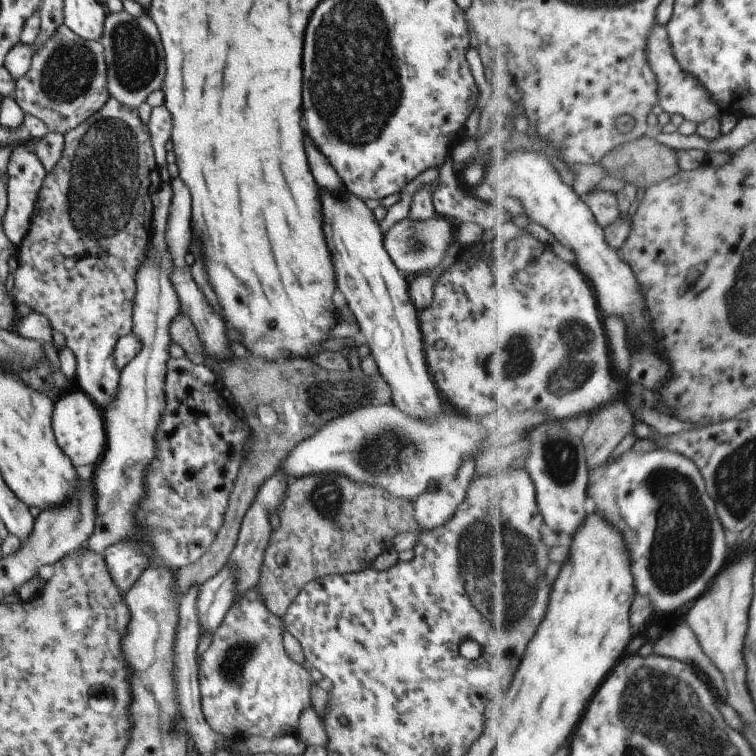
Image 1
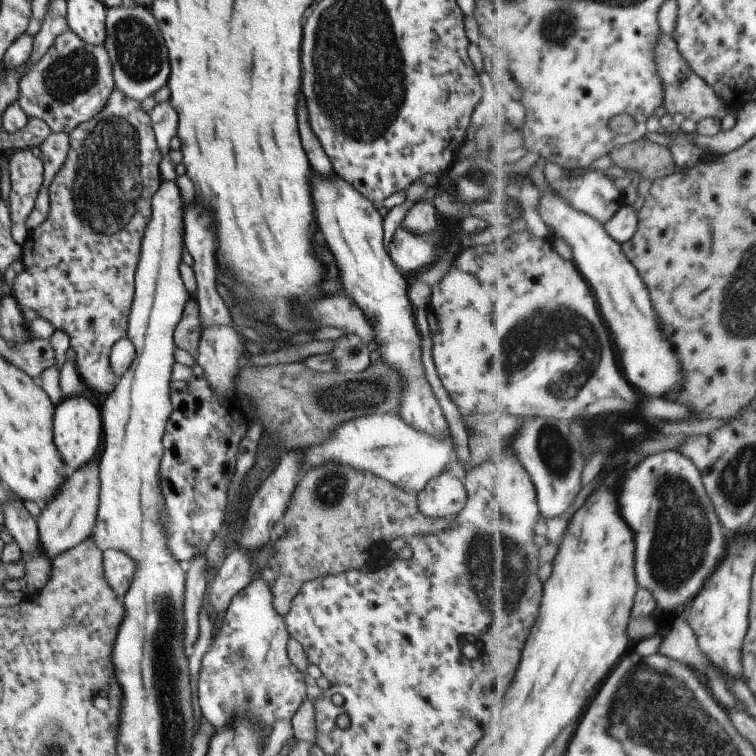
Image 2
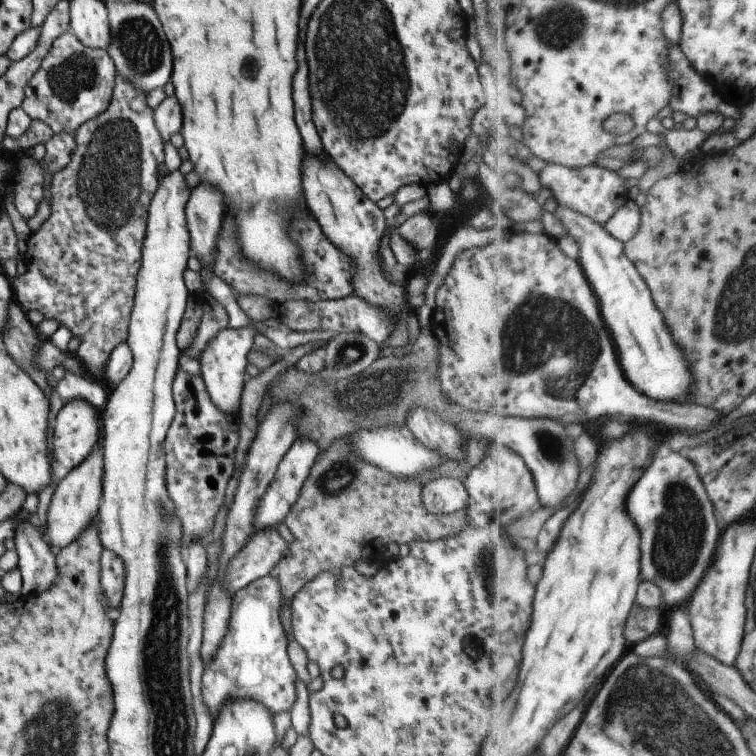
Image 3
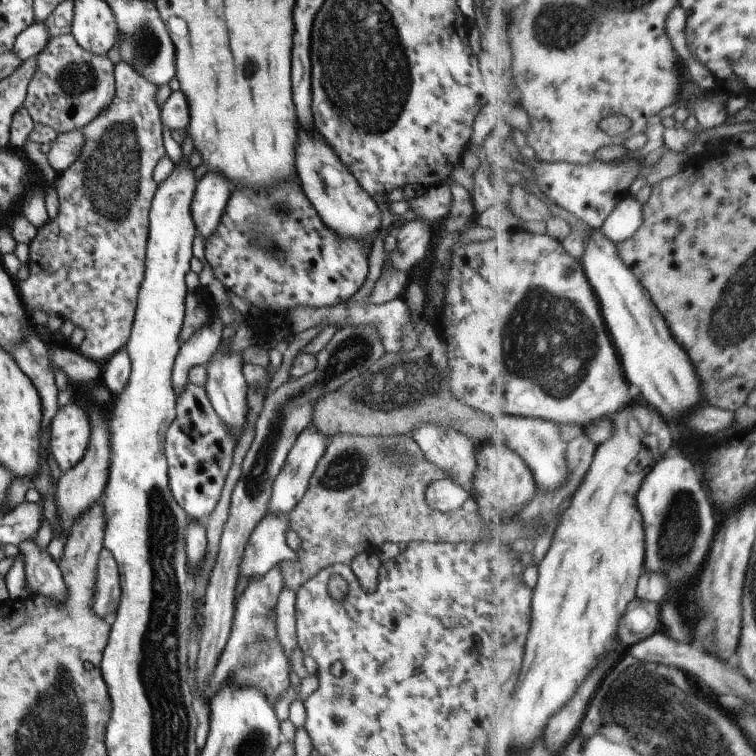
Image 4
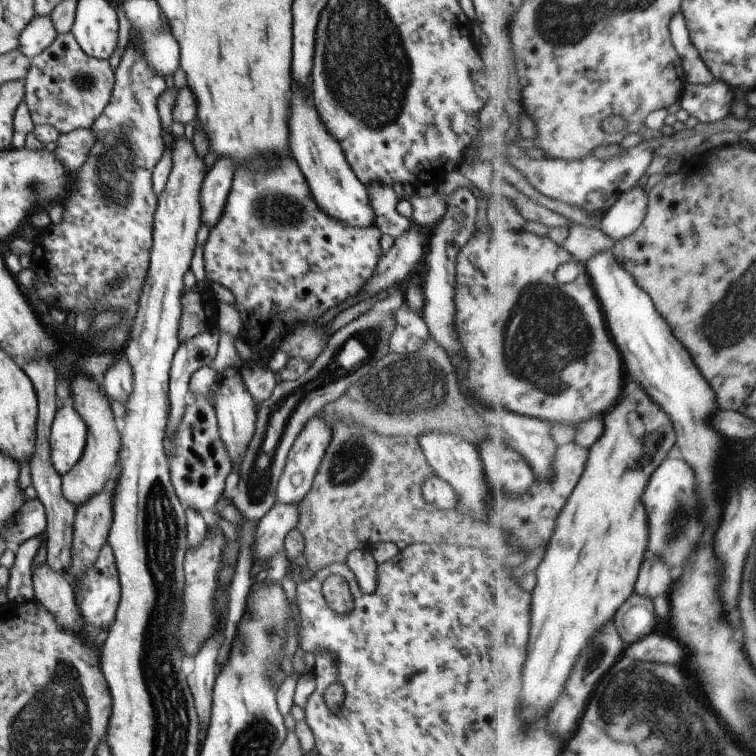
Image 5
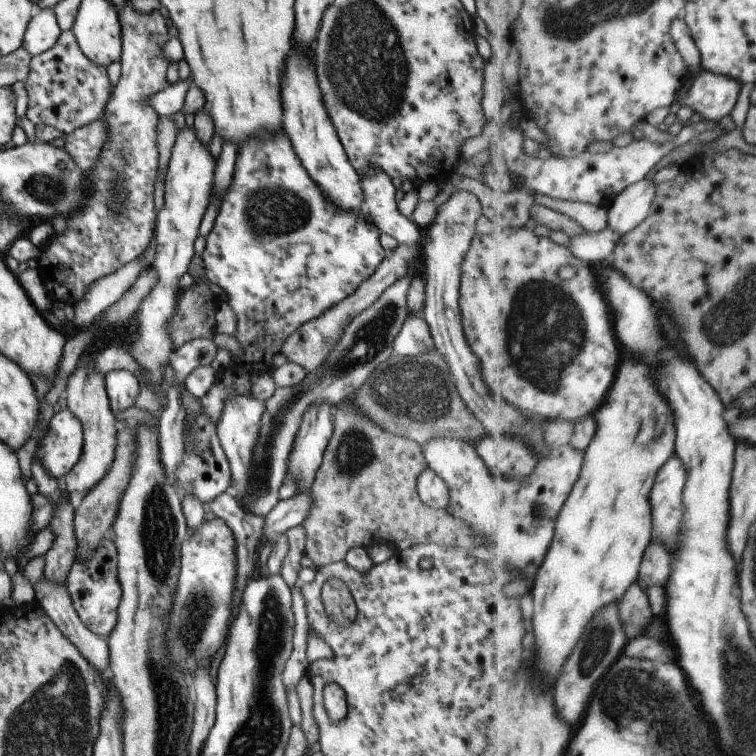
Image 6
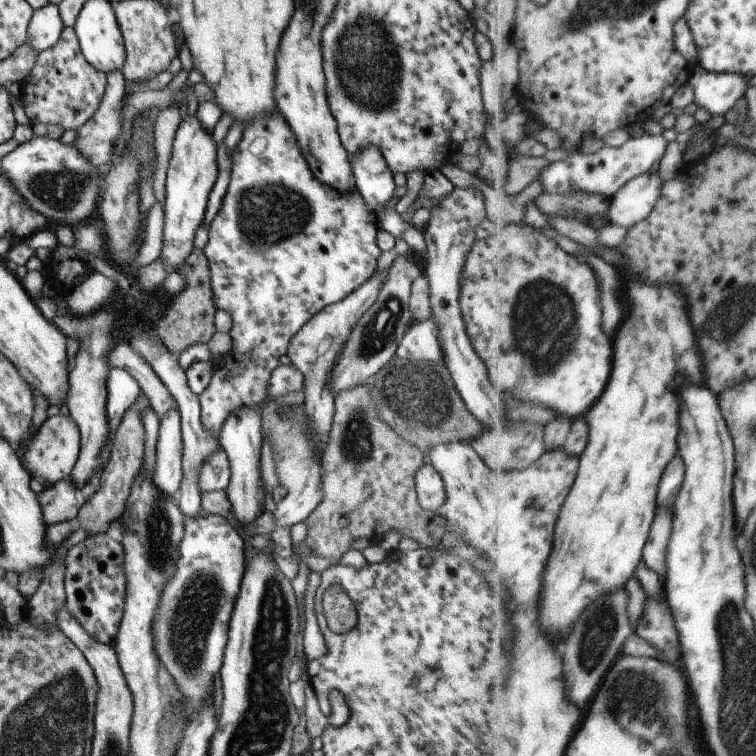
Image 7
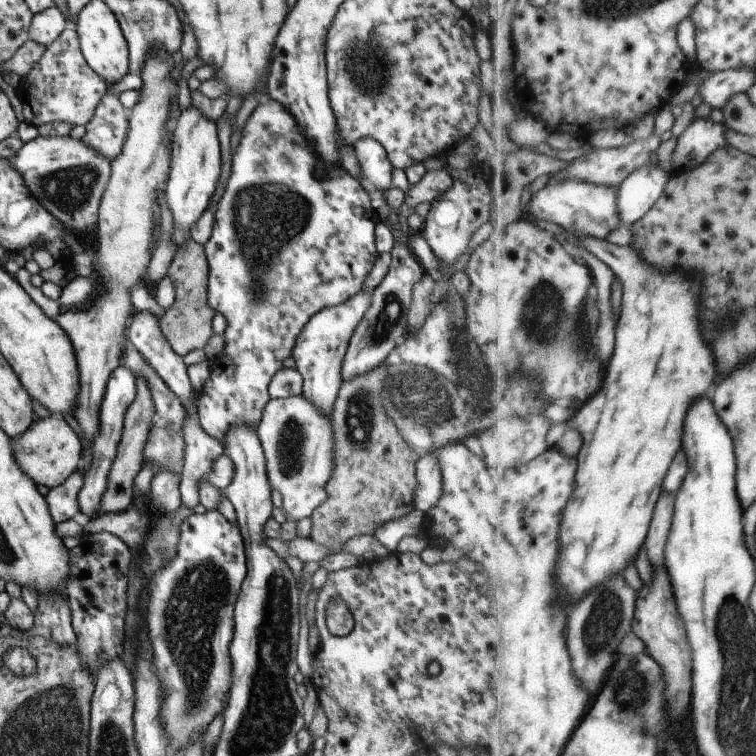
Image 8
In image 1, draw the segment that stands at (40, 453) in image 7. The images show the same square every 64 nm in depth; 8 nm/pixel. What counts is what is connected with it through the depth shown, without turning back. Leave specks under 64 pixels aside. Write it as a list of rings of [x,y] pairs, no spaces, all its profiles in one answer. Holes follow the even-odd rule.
[[[70,387],[60,393],[53,403],[51,428],[59,450],[69,458],[73,468],[91,466],[99,460],[105,446],[105,429],[101,410],[78,388]]]

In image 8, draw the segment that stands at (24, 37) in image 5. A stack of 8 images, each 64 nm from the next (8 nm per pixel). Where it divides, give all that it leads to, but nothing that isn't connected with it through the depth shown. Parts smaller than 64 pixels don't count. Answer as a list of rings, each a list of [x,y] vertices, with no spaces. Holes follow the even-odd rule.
[[[51,4],[46,10],[33,14],[28,36],[33,43],[47,47],[59,37],[66,26],[65,16]]]

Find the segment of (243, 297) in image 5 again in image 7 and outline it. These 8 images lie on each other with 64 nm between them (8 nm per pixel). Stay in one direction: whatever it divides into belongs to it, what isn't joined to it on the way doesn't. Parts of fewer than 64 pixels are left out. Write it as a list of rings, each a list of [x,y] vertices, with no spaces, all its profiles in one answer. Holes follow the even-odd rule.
[[[263,116],[253,120],[241,136],[241,142],[237,144],[233,156],[231,156],[231,170],[229,170],[229,184],[221,206],[215,218],[210,223],[208,230],[208,238],[202,254],[206,259],[208,274],[210,279],[211,301],[215,309],[224,309],[231,315],[232,328],[227,333],[232,341],[232,352],[229,354],[227,362],[223,370],[213,373],[210,381],[210,388],[203,390],[198,397],[200,407],[200,424],[202,428],[211,432],[213,436],[218,434],[221,424],[228,415],[240,409],[242,405],[259,405],[266,402],[267,396],[266,384],[272,371],[279,365],[278,358],[286,354],[289,340],[296,334],[317,312],[324,309],[325,306],[337,303],[346,298],[353,290],[356,290],[363,282],[366,282],[376,269],[377,259],[382,253],[377,248],[376,236],[378,226],[376,225],[376,217],[364,208],[362,199],[356,188],[347,195],[339,195],[335,190],[329,189],[329,186],[321,185],[308,170],[304,156],[295,146],[293,134],[289,132],[289,128],[285,126],[285,122],[281,120],[281,116]]]

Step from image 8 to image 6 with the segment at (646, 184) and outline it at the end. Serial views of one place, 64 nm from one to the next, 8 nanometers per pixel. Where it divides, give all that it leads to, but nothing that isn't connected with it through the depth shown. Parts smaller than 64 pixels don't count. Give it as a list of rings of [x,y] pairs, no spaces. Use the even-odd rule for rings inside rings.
[[[645,177],[627,186],[607,208],[608,227],[613,232],[625,235],[637,229],[637,226],[651,214],[657,188],[657,184],[653,184],[651,179]]]

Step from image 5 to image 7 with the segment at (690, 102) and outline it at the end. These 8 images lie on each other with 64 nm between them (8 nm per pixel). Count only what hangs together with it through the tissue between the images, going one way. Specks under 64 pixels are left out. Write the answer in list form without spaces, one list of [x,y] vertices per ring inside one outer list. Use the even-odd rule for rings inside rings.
[[[696,64],[691,75],[689,83],[694,91],[694,103],[712,116],[725,117],[749,88],[749,78],[737,72],[712,73]]]

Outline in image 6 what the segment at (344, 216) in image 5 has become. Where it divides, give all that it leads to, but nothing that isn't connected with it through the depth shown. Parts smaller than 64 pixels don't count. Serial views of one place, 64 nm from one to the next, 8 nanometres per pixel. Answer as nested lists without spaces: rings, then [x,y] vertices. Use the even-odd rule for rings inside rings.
[[[299,52],[291,54],[285,60],[285,74],[281,78],[281,104],[283,104],[283,132],[287,134],[293,152],[297,154],[301,166],[313,180],[323,198],[345,212],[359,214],[362,212],[363,197],[359,177],[353,166],[349,164],[345,151],[329,124],[327,114],[321,106],[321,96],[315,84],[315,72],[311,58],[301,56]],[[285,78],[285,80],[283,80]],[[325,118],[325,120],[323,120]]]

